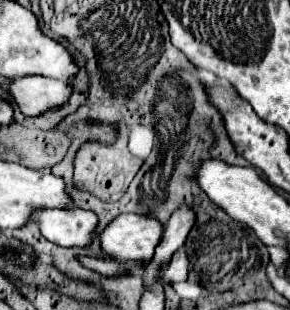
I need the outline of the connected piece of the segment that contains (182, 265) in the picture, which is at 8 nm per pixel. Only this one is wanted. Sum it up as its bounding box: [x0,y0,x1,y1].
[163,249,189,283]

